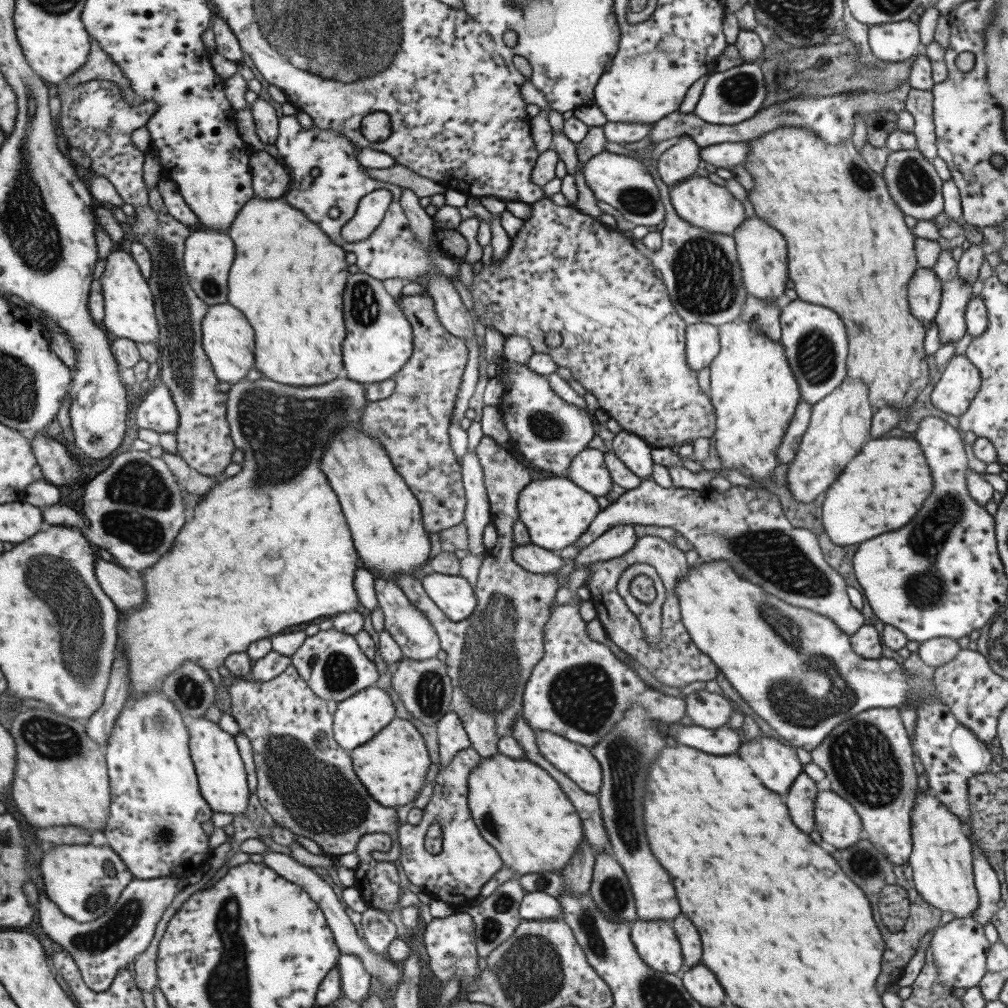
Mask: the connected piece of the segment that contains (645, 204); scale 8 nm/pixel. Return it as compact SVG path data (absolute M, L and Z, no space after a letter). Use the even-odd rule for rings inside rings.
M605 150L591 156L582 164L582 175L596 200L615 208L621 214L621 218L631 223L632 227L653 226L664 220L664 204L660 200L656 178L653 178L639 160Z

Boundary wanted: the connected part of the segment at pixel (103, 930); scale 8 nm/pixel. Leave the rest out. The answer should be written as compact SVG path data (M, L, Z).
M164 876L156 879L132 880L121 892L116 904L105 916L92 922L77 922L65 916L57 904L53 904L43 892L39 898L39 921L44 933L57 946L76 957L84 982L97 992L105 992L115 979L116 973L133 963L155 937L156 925L178 893L177 877Z

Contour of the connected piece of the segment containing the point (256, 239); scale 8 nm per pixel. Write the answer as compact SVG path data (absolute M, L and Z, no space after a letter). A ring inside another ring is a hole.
M254 196L251 200L244 203L240 209L226 232L234 242L235 251L230 269L228 270L226 302L238 311L241 311L253 329L253 367L263 374L265 379L293 387L311 387L336 379L337 374L343 368L340 346L345 336L345 327L343 315L341 314L341 292L344 291L346 278L349 275L347 272L348 264L345 262L344 257L346 252L340 246L331 244L329 238L315 224L311 224L309 219L305 220L305 214L293 208L291 204L287 204L283 198L257 198Z

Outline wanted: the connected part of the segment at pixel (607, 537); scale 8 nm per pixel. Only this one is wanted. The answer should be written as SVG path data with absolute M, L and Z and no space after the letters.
M619 524L600 534L580 550L571 564L573 569L625 555L634 545L636 536L631 524Z

